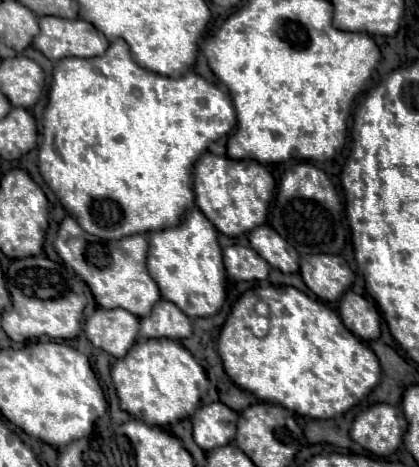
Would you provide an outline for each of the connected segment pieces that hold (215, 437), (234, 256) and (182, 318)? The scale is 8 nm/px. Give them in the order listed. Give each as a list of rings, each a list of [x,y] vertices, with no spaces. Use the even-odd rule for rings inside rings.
[[[212,403],[200,407],[194,417],[194,441],[200,449],[210,451],[218,445],[228,445],[234,441],[238,413],[234,413],[224,403]]]
[[[233,244],[223,249],[223,263],[228,278],[238,281],[261,281],[268,277],[270,265],[254,249]]]
[[[160,299],[150,317],[140,321],[140,335],[146,339],[186,339],[192,335],[192,321],[174,303]]]

